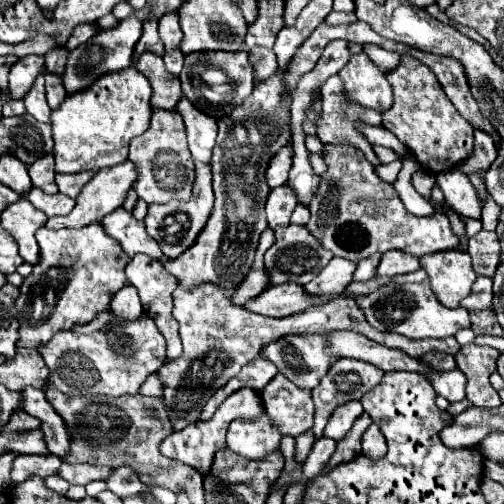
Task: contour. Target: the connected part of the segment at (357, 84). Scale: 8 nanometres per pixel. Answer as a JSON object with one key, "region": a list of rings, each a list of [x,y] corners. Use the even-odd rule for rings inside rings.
{"region":[[[364,51],[350,57],[350,61],[340,71],[340,77],[344,79],[350,99],[358,101],[360,105],[372,107],[380,113],[392,105],[392,89],[388,87],[384,73]]]}

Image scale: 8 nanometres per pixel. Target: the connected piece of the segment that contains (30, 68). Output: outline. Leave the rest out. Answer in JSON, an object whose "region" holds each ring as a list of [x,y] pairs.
{"region":[[[26,55],[18,59],[10,69],[10,93],[12,99],[22,99],[24,93],[34,85],[36,77],[44,69],[42,55]]]}

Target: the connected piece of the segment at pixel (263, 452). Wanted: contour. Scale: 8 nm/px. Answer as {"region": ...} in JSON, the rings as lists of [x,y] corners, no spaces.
{"region":[[[262,411],[256,419],[234,419],[226,435],[226,447],[246,459],[262,461],[266,455],[280,451],[280,437],[278,427]]]}

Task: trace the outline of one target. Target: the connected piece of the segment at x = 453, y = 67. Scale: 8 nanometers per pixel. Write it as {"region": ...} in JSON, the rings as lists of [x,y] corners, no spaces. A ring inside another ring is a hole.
{"region":[[[412,49],[408,53],[414,55],[416,59],[420,59],[424,65],[428,65],[434,71],[436,79],[440,81],[440,85],[444,87],[448,99],[454,103],[454,107],[460,111],[460,115],[470,125],[474,125],[476,129],[482,129],[482,131],[490,133],[494,137],[494,141],[498,143],[496,131],[492,129],[490,121],[480,115],[478,103],[472,97],[472,91],[470,91],[470,85],[468,85],[468,77],[466,77],[466,71],[464,71],[464,65],[458,59],[454,59],[454,57],[432,55],[432,53],[424,53],[424,51],[418,51],[418,49]]]}

